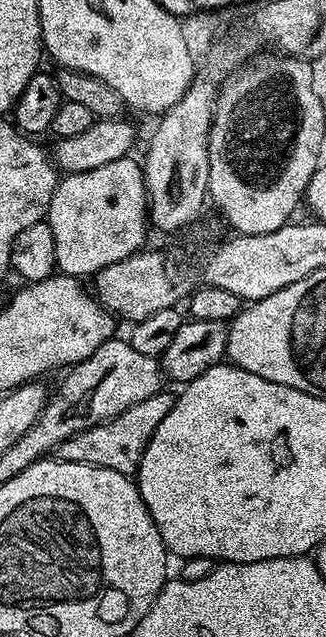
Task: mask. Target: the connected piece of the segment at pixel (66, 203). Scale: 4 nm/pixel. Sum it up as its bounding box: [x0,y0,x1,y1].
[45,159,149,277]

